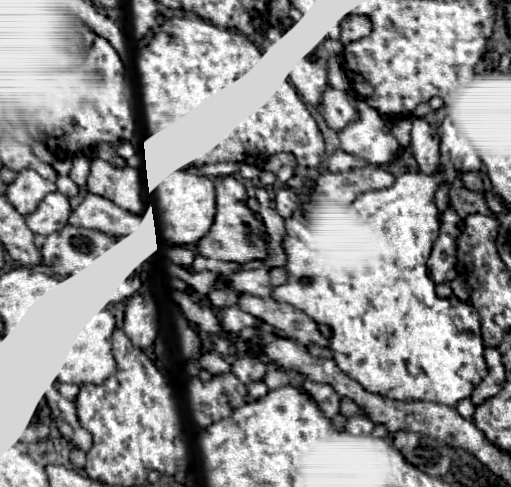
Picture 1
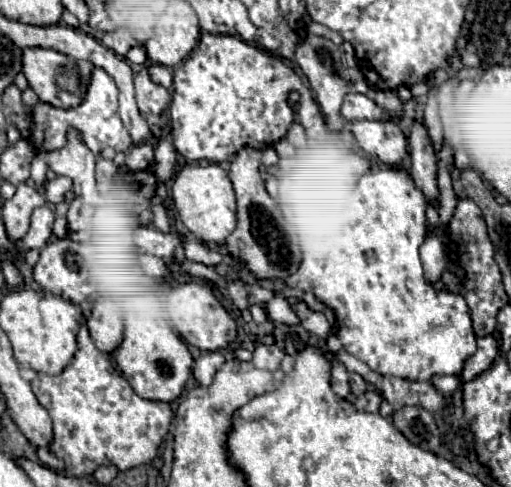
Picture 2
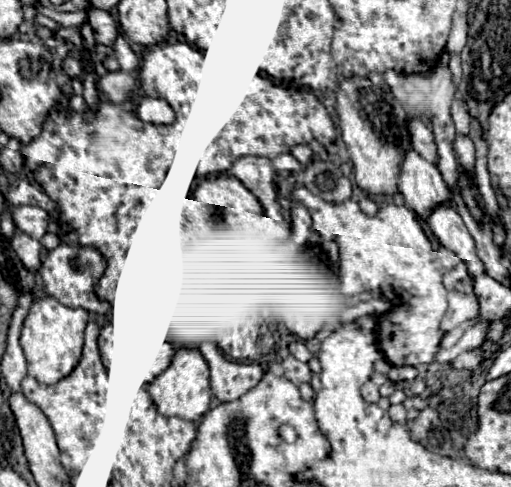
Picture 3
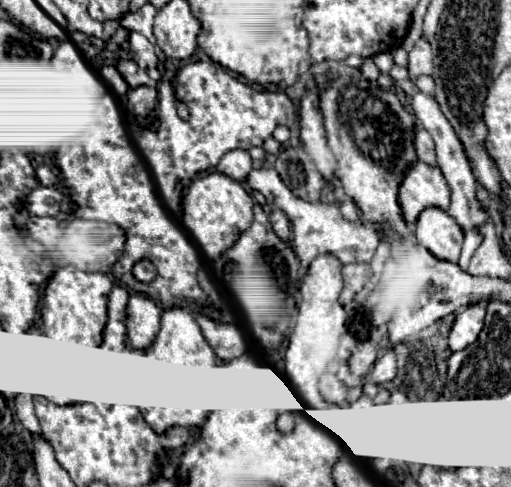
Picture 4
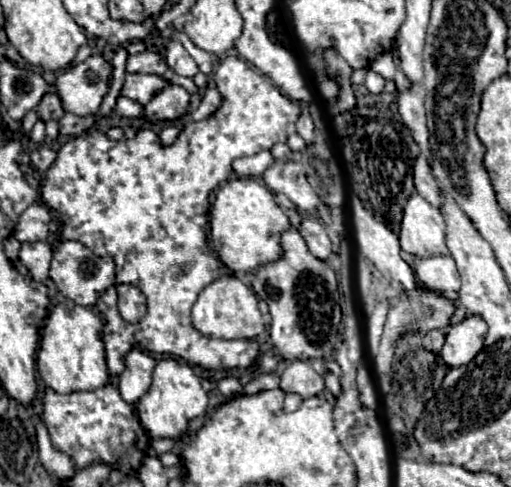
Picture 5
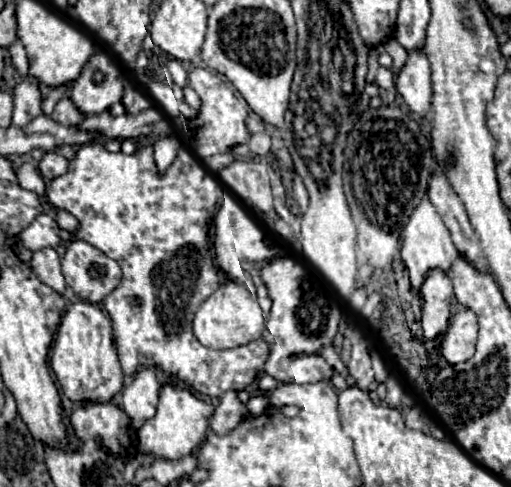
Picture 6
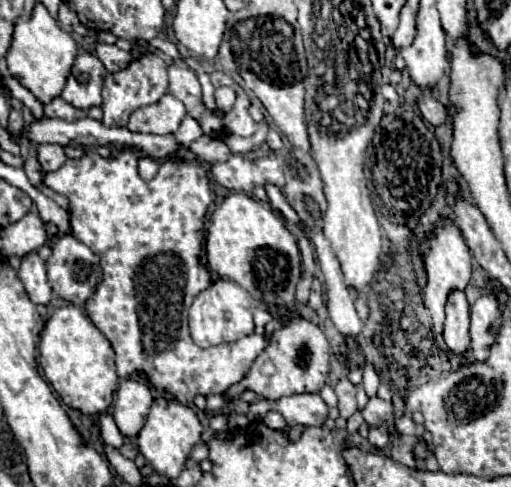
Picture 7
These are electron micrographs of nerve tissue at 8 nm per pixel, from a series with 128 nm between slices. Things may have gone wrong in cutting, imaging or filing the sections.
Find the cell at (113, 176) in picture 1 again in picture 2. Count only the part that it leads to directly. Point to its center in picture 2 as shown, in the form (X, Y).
(75, 160)

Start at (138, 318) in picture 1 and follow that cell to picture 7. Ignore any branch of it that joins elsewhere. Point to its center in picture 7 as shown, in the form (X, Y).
(133, 401)

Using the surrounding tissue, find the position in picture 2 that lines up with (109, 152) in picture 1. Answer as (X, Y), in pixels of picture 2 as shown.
(97, 168)

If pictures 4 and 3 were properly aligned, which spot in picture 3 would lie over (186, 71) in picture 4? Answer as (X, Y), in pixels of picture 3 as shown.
(164, 58)

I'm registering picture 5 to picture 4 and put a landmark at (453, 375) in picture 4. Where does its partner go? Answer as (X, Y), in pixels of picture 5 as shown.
(449, 396)

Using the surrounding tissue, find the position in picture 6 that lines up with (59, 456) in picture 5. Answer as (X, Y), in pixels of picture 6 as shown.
(65, 460)

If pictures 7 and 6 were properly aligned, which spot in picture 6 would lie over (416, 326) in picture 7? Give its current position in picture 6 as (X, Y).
(395, 333)

